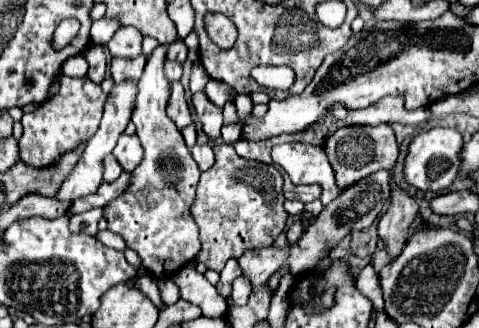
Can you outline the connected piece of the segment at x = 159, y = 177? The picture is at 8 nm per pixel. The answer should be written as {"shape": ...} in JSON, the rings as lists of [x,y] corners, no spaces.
{"shape":[[[158,45],[148,55],[146,69],[138,83],[140,93],[132,123],[136,125],[136,135],[144,147],[144,159],[132,171],[128,189],[104,207],[108,229],[118,233],[126,241],[126,247],[140,255],[144,269],[154,275],[154,279],[170,279],[170,275],[176,275],[186,263],[194,261],[202,249],[198,225],[190,213],[196,199],[200,169],[192,159],[180,129],[174,127],[166,115],[170,97],[170,79],[164,75],[166,51],[168,45]]]}

